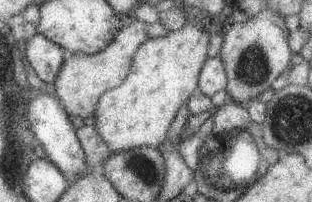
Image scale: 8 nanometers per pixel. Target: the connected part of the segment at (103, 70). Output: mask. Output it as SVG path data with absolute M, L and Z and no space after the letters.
M128 19L116 31L116 35L110 39L110 43L104 49L100 49L98 53L94 53L94 55L80 55L80 53L70 55L68 53L62 61L62 65L60 65L60 71L58 71L56 79L54 79L54 97L58 99L64 113L70 119L92 117L94 111L96 111L100 95L114 89L126 77L132 55L134 55L136 47L146 41L146 37L148 35L144 31L144 23Z

